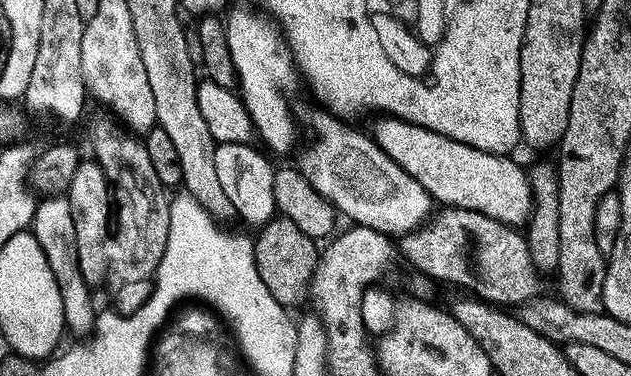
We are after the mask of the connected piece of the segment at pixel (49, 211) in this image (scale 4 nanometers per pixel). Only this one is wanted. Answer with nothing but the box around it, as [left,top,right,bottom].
[30,196,98,334]

